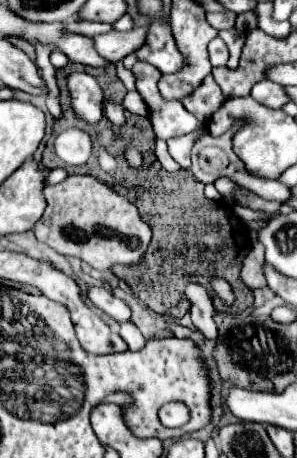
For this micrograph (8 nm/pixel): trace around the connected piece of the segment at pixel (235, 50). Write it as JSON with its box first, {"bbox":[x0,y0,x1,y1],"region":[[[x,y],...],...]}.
{"bbox":[220,30,244,68],"region":[[[222,30],[220,38],[226,42],[230,50],[230,58],[226,62],[226,68],[238,68],[238,58],[240,58],[240,46],[244,46],[244,36],[238,30]]]}

